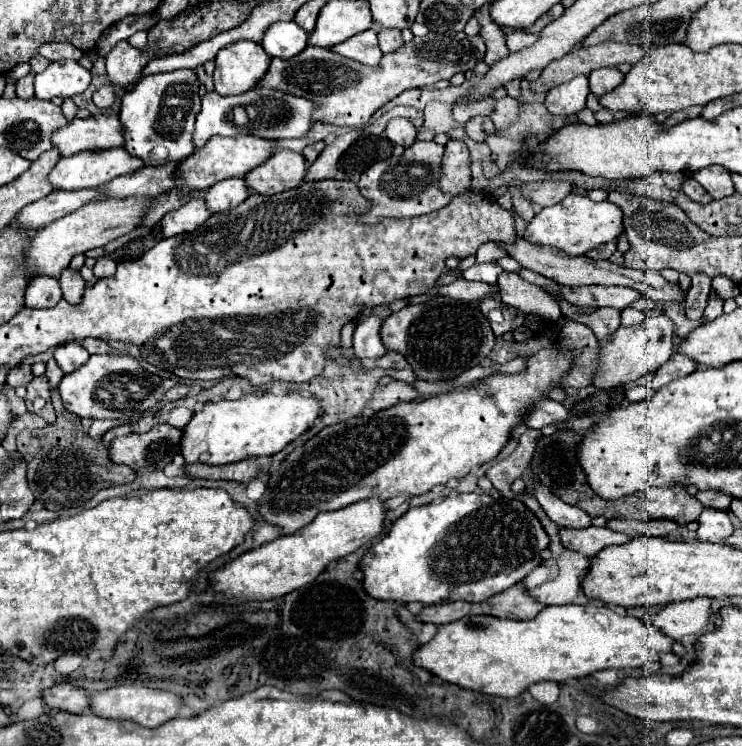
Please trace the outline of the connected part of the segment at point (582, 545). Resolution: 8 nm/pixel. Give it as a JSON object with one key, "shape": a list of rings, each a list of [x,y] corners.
{"shape":[[[560,527],[560,541],[566,549],[576,549],[584,557],[596,555],[600,549],[608,545],[620,545],[630,541],[628,535],[616,533],[610,529],[600,529],[600,527],[584,527],[584,529],[562,529]]]}

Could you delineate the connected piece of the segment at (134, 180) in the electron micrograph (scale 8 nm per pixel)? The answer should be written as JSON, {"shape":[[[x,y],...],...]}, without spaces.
{"shape":[[[168,163],[168,167],[142,167],[134,173],[120,175],[108,181],[106,197],[130,197],[130,195],[160,195],[172,187],[172,167],[176,163]]]}

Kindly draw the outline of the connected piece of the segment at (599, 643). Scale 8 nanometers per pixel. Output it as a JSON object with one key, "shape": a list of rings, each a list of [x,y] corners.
{"shape":[[[556,605],[544,607],[534,619],[514,621],[514,619],[498,619],[492,615],[472,615],[460,621],[440,625],[436,635],[416,651],[416,665],[432,671],[436,677],[454,683],[458,687],[496,695],[496,697],[518,697],[524,693],[532,683],[538,681],[566,681],[584,677],[592,671],[600,669],[628,669],[628,667],[642,667],[648,661],[658,661],[660,651],[672,651],[672,639],[668,639],[658,629],[652,629],[638,617],[620,617],[610,607],[582,607],[582,605]]]}

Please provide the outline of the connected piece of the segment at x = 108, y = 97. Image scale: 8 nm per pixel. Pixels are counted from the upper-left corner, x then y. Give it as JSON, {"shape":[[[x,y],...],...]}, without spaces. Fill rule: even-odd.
{"shape":[[[102,85],[102,87],[98,87],[94,91],[94,103],[96,103],[96,107],[108,109],[108,107],[114,105],[114,101],[116,101],[116,93],[114,93],[114,89],[110,85]]]}

